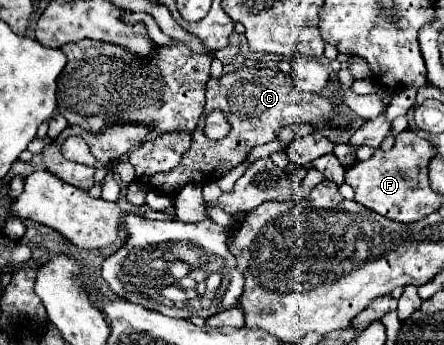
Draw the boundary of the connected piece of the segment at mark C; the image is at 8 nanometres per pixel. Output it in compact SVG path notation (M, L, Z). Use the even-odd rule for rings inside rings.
M241 67L241 69L235 69L235 71L225 73L221 77L211 77L207 81L207 87L205 87L205 97L207 97L205 111L201 115L197 129L193 131L191 147L183 153L181 163L175 169L161 173L161 175L153 175L149 179L149 183L159 193L175 195L189 183L203 185L203 183L217 181L223 177L223 173L227 173L229 169L233 169L235 165L245 161L253 147L263 145L267 141L273 141L283 127L295 125L295 123L319 125L319 121L327 121L327 117L341 113L337 103L333 103L329 99L321 99L319 95L299 91L291 83L291 75L285 75L285 73L275 71L275 69ZM215 109L223 111L223 115L227 117L227 121L231 125L229 135L225 139L219 139L219 141L209 139L203 131L207 115Z

